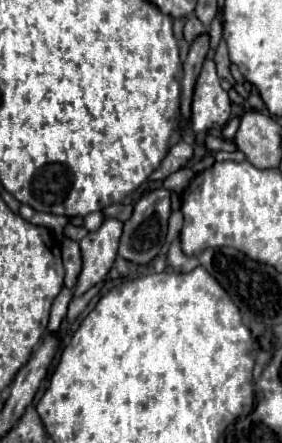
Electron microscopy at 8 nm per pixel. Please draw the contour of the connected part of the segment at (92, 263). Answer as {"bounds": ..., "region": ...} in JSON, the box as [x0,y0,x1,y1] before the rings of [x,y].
{"bounds":[75,219,123,295],"region":[[[105,219],[99,231],[87,233],[81,239],[81,255],[83,255],[83,269],[75,285],[75,295],[83,295],[93,285],[105,279],[113,261],[117,257],[117,245],[123,231],[123,223],[117,219]]]}

